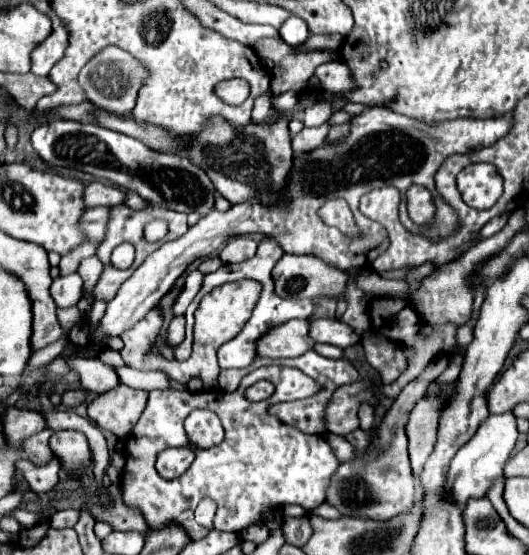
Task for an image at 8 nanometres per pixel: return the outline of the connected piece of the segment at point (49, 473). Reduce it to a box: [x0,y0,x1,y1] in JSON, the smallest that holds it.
[20,457,60,493]

